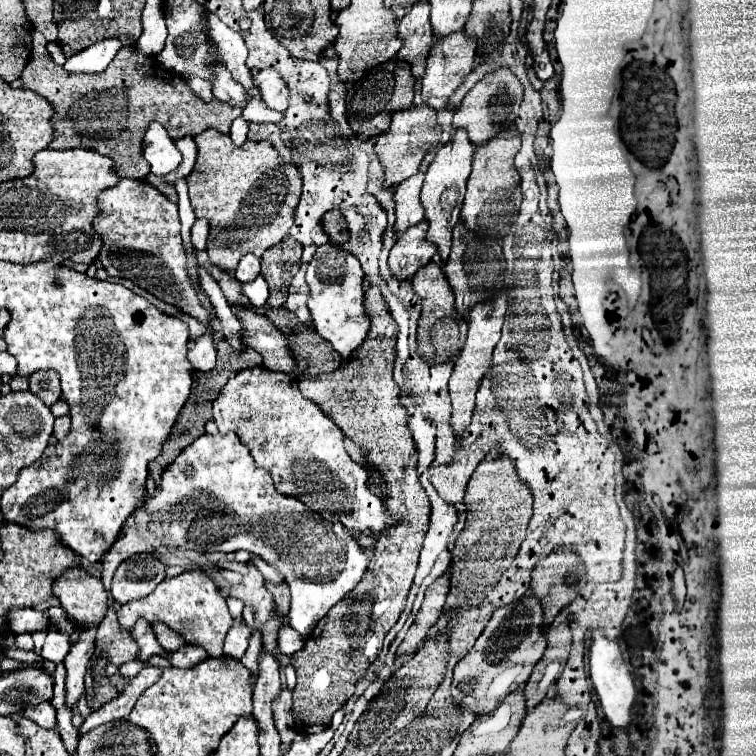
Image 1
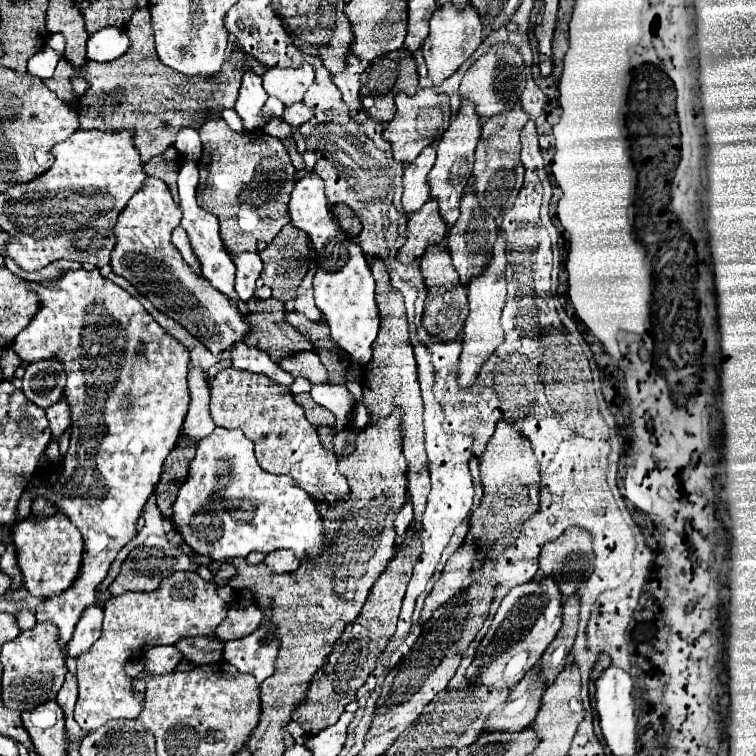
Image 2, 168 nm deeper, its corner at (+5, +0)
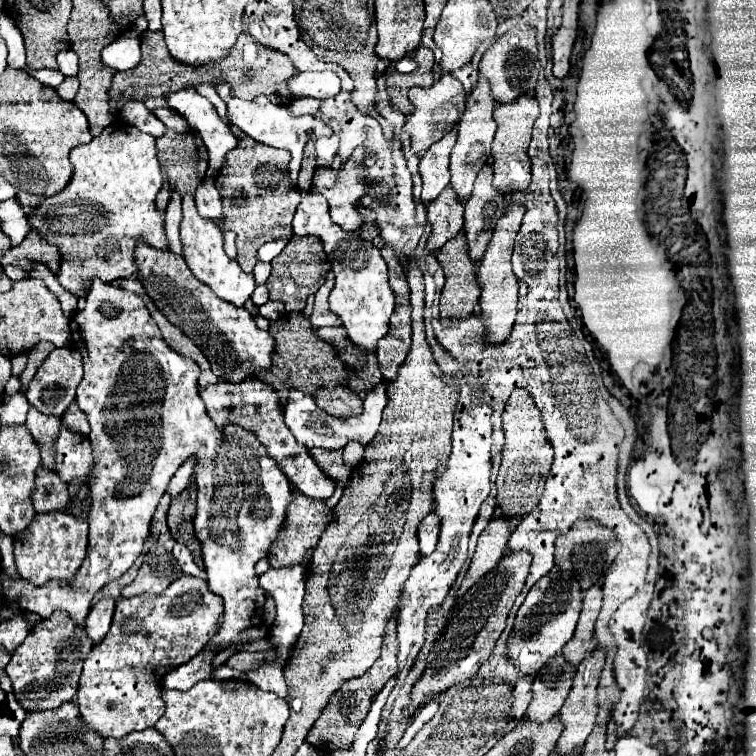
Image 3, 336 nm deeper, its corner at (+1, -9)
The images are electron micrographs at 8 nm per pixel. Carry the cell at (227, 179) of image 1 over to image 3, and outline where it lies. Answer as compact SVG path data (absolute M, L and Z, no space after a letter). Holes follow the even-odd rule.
M237 127L231 129L233 133L237 133L239 145L233 151L229 151L227 167L219 173L217 179L237 179L239 189L247 189L249 185L253 185L253 189L267 189L267 193L261 195L261 199L223 199L223 229L237 233L237 263L245 273L251 273L257 263L257 249L263 243L293 235L291 221L297 205L301 203L301 191L289 191L289 151L257 143Z

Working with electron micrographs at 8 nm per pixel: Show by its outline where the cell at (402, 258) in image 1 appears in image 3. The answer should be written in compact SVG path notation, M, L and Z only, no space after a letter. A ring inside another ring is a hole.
M447 187L441 191L437 199L433 199L427 205L427 211L429 211L429 223L433 227L431 237L427 241L427 249L435 251L443 247L449 239L457 237L457 233L461 231L465 223L463 205L459 203L457 193L451 187Z

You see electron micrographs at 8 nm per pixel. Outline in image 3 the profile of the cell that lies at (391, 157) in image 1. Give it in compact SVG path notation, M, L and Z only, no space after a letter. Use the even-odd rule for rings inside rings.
M443 75L429 89L413 87L409 91L409 101L415 105L415 111L407 117L407 123L403 129L407 133L411 133L413 153L423 155L437 139L441 139L445 133L449 133L455 127L455 123L459 123L459 119L465 111L465 99L467 99L467 93L461 85L461 81L451 75Z

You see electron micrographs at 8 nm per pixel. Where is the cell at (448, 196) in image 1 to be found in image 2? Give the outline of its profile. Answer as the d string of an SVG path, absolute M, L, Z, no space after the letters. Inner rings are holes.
M461 102L457 116L451 120L447 132L437 144L437 160L427 176L429 194L439 204L439 214L447 228L451 228L459 218L459 202L463 196L463 188L467 186L467 180L471 178L473 154L479 142L479 134L481 134L481 122L477 122L477 116L473 114L473 106L469 106L469 102Z

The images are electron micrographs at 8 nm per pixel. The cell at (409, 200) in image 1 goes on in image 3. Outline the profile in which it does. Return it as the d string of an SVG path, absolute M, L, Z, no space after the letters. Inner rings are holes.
M457 129L449 131L441 141L433 143L429 151L421 157L419 171L423 177L421 201L431 203L449 185L449 155L457 139Z

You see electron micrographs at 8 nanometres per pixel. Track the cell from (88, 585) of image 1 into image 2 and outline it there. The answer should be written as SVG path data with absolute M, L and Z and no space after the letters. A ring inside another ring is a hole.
M55 514L43 522L35 522L33 518L21 520L13 528L13 544L17 548L17 564L23 572L25 588L31 596L45 600L51 594L65 592L77 580L81 570L83 540L79 530L63 514Z

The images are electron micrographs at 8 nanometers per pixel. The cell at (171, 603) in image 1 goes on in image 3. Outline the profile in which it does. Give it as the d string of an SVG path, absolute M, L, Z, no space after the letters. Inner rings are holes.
M179 577L163 593L119 597L113 625L101 643L85 659L77 701L81 719L103 739L121 739L133 731L145 731L165 713L161 679L171 669L193 659L217 633L221 599L197 577ZM189 613L189 615L179 615Z

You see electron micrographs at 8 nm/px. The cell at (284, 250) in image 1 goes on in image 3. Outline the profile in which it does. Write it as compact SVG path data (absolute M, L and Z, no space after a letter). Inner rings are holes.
M293 235L289 245L271 261L273 271L265 283L269 289L269 297L281 299L285 303L287 313L303 311L307 297L313 295L321 287L321 283L325 283L325 273L329 269L327 261L329 259L327 259L327 253L323 251L323 243L319 237L313 237L313 235L297 237L297 235Z

